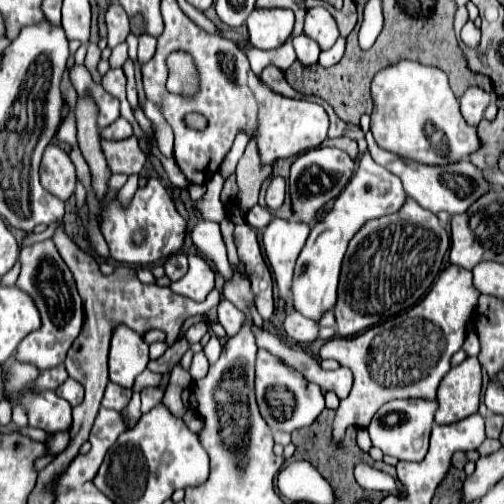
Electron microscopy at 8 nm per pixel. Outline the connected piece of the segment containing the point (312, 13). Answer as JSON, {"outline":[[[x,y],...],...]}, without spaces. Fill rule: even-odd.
{"outline":[[[312,7],[306,13],[306,25],[304,25],[304,33],[312,39],[318,41],[318,45],[324,49],[330,49],[336,39],[340,37],[338,25],[334,21],[334,17],[324,9],[324,7]]]}

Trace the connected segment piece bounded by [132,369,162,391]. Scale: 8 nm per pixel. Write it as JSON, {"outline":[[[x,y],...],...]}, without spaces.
{"outline":[[[146,369],[144,373],[140,373],[138,377],[136,377],[136,383],[134,383],[134,391],[140,391],[140,389],[144,389],[144,387],[156,387],[158,383],[160,383],[160,375],[158,373],[152,373],[150,369]]]}

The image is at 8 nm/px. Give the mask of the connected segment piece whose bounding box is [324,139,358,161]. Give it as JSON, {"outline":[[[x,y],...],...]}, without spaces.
{"outline":[[[326,139],[324,143],[344,149],[354,161],[358,161],[358,145],[356,145],[356,141],[352,141],[352,139]]]}

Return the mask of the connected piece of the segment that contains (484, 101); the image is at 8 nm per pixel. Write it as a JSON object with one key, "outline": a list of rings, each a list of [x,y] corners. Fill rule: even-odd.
{"outline":[[[474,87],[474,89],[468,89],[462,95],[462,99],[460,99],[460,109],[462,109],[462,115],[464,115],[464,119],[470,123],[470,125],[478,125],[480,123],[480,119],[482,119],[482,113],[484,113],[484,109],[488,107],[492,100],[492,94],[482,91],[482,89],[478,89],[478,87]]]}

